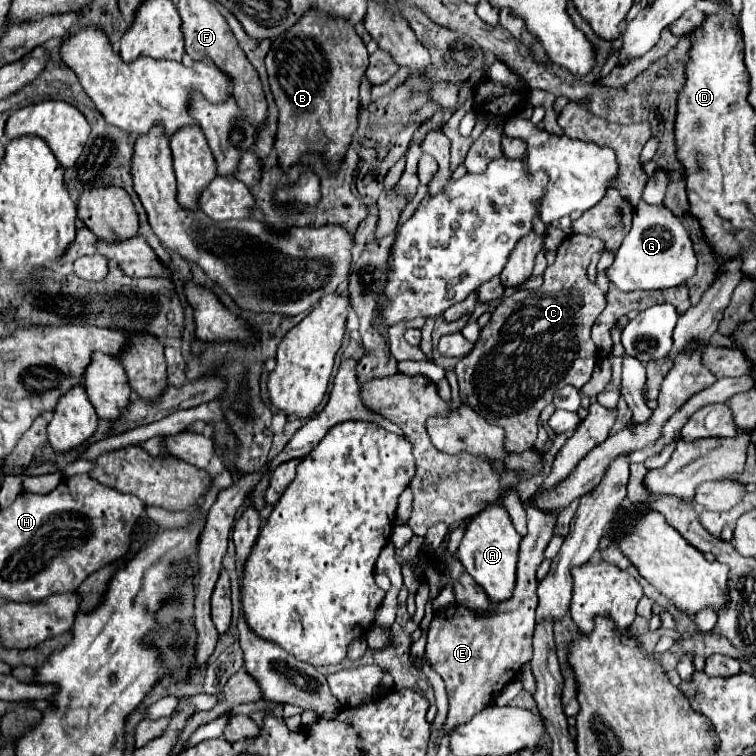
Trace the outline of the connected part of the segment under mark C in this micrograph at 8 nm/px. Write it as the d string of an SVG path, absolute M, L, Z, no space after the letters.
M570 235L566 241L562 241L556 261L544 271L542 287L536 291L516 291L504 299L494 309L490 323L480 331L480 339L474 351L456 363L460 399L470 403L470 407L486 417L486 421L506 431L506 453L524 453L526 449L532 449L538 433L538 415L548 403L552 403L554 393L564 385L582 389L594 371L598 353L590 337L590 329L606 307L606 295L598 289L598 285L588 281L586 269L592 255L600 251L604 251L602 241L588 235Z

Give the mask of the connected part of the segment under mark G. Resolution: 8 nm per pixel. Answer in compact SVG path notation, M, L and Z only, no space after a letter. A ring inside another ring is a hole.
M640 201L636 205L634 223L624 237L612 267L606 271L610 283L622 291L634 289L668 289L686 283L696 273L696 255L688 231L680 219L664 205L650 205Z

